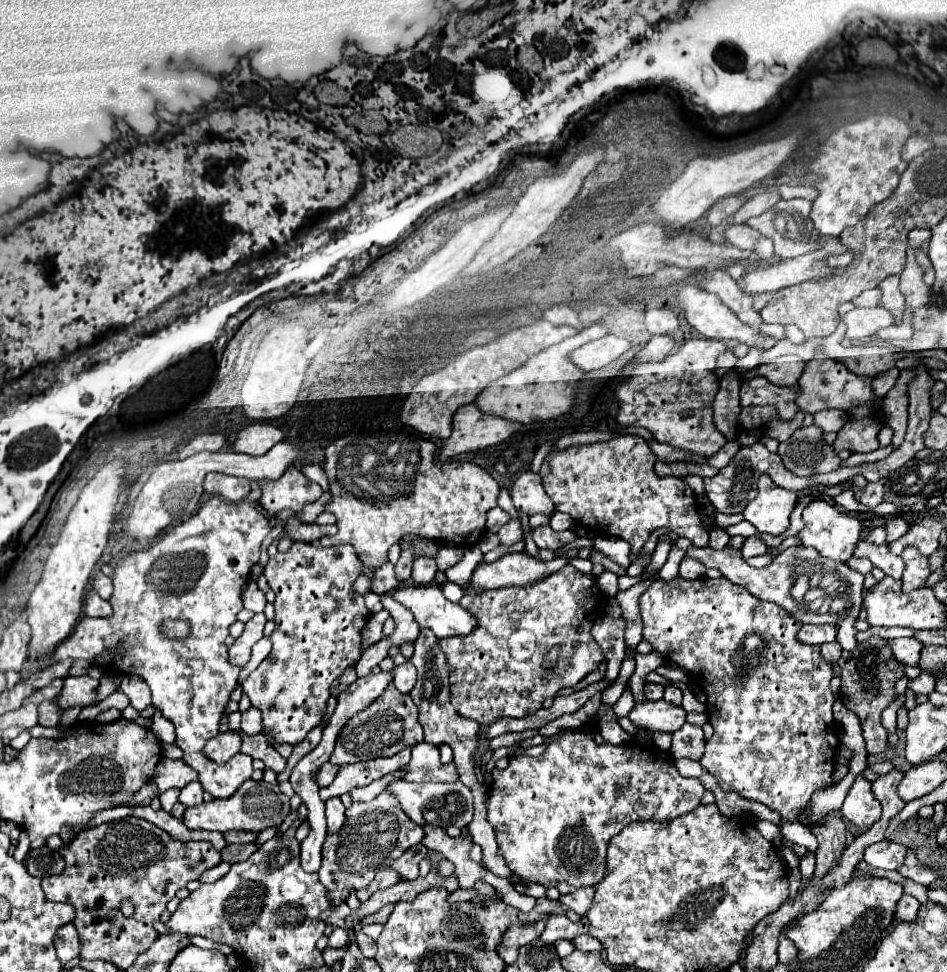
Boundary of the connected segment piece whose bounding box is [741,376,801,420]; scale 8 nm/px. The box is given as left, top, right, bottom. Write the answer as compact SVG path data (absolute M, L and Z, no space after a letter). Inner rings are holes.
M755 376L753 380L741 384L741 408L747 406L773 406L781 420L791 420L797 414L795 398L799 396L799 388L775 386L763 376Z

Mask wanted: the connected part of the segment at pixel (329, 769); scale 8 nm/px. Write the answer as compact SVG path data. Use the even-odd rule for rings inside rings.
M327 762L327 764L323 764L323 766L315 772L315 782L317 782L321 788L329 786L329 784L333 782L335 772L337 772L337 766L333 766L331 762Z

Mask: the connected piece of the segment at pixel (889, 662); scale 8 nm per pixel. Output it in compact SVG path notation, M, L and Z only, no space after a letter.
M871 636L859 642L853 652L843 652L837 662L841 668L841 680L843 680L839 698L851 712L857 714L861 722L867 754L881 754L889 746L889 732L881 724L881 712L897 698L895 682L905 678L905 664L893 658L893 650L887 642L889 640L881 636Z

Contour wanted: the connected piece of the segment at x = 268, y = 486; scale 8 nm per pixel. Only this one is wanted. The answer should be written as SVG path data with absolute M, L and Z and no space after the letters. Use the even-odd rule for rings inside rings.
M289 466L279 480L259 480L257 484L261 488L259 504L269 514L277 514L285 508L301 512L305 504L315 502L323 494L321 486L307 480L295 466Z

